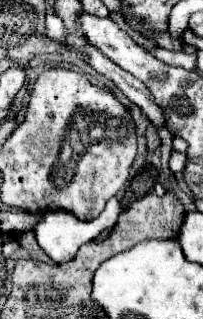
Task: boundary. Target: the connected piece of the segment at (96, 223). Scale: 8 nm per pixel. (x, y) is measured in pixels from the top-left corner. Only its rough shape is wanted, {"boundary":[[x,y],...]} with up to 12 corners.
{"boundary":[[112,196],[94,220],[68,210],[44,212],[34,226],[40,248],[58,264],[102,230],[122,204]]}

